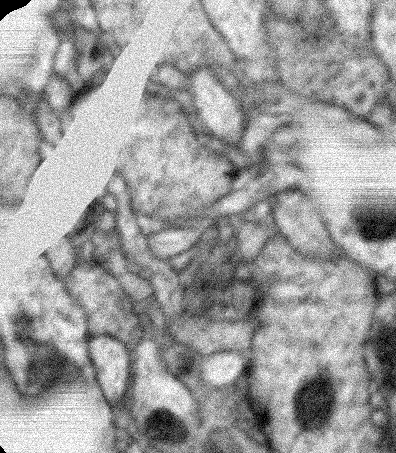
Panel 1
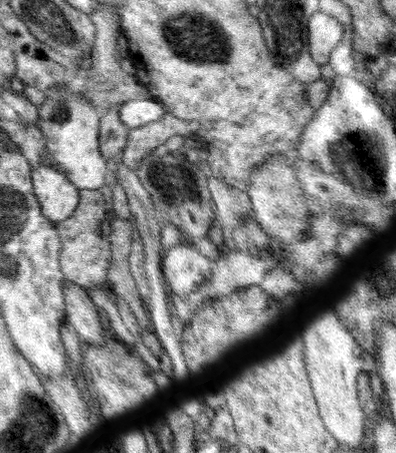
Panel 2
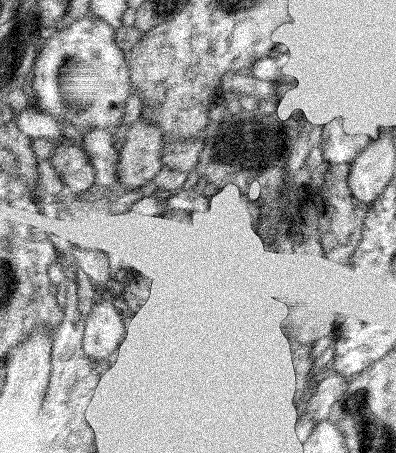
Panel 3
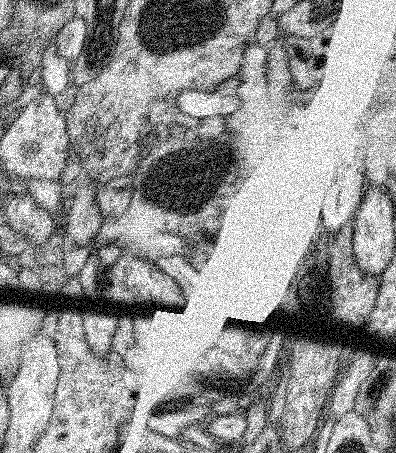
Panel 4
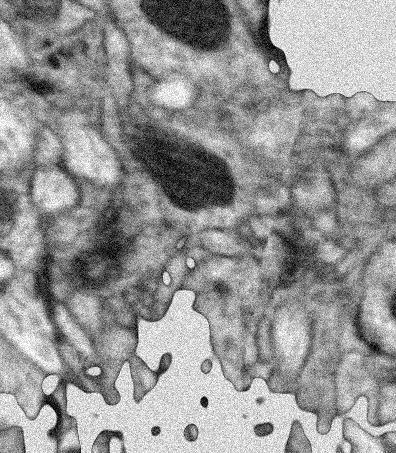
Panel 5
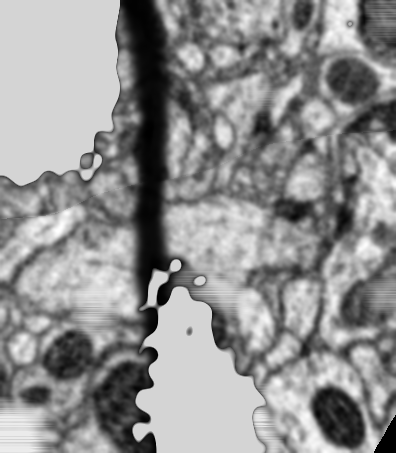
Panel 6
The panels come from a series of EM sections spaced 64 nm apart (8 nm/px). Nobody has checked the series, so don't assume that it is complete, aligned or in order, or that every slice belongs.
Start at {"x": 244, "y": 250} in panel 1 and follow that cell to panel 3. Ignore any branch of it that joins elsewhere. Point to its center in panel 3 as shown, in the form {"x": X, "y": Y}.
{"x": 182, "y": 156}

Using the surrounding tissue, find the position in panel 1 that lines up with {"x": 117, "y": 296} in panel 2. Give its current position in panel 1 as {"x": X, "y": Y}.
{"x": 100, "y": 253}

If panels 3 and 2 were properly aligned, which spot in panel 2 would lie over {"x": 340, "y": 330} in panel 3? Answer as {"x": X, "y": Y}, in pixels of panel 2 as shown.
{"x": 57, "y": 315}

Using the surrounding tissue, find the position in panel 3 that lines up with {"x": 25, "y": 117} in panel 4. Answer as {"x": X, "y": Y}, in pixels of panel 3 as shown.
{"x": 71, "y": 38}

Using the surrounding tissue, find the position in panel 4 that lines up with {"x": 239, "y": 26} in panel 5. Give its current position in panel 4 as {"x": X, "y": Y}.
{"x": 128, "y": 32}

